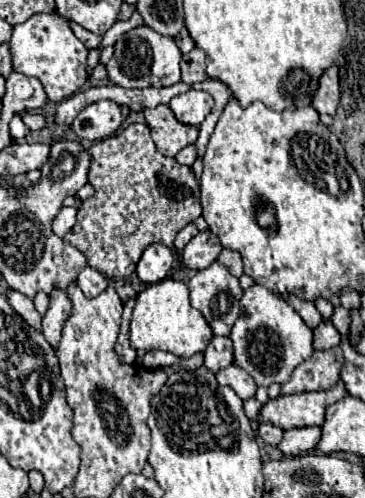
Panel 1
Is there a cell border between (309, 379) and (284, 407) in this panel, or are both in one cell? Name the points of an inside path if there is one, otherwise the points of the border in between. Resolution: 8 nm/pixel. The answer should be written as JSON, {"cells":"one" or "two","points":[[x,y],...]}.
{"cells":"two","points":[[280,396],[312,391],[323,391],[326,389],[331,389],[332,387],[335,387],[339,382],[341,382]]}

